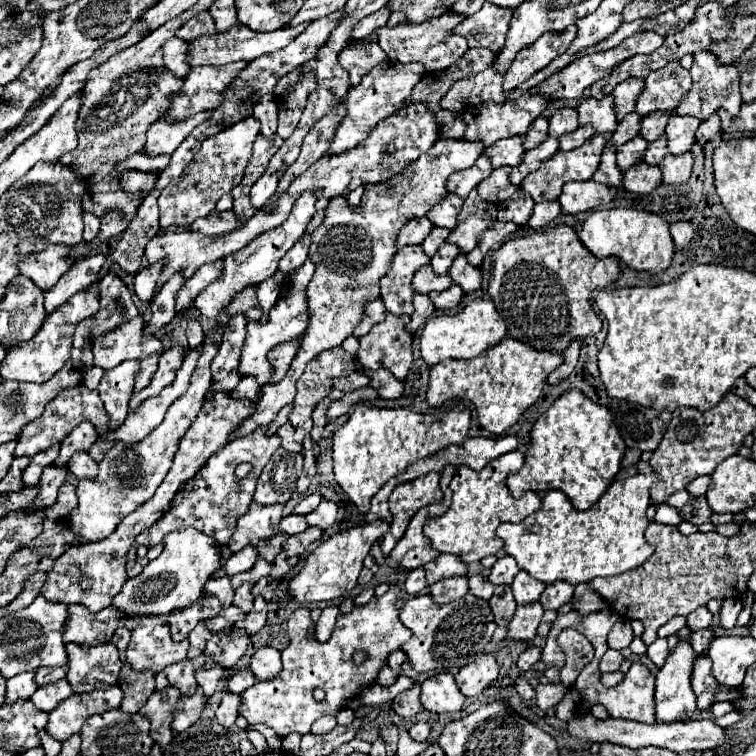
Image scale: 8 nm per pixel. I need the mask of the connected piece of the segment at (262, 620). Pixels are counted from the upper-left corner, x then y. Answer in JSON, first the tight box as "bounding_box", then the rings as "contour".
{"bounding_box":[235,596,266,635],"contour":[[[258,596],[254,599],[254,607],[252,613],[247,613],[245,615],[245,619],[241,619],[241,621],[237,621],[235,625],[237,627],[243,627],[249,635],[255,635],[261,630],[261,627],[266,624],[266,613],[261,610],[257,610],[256,603],[266,603],[263,597]]]}

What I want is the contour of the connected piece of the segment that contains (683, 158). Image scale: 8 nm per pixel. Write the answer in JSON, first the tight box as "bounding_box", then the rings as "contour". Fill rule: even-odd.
{"bounding_box":[659,155,693,185],"contour":[[[667,155],[661,163],[659,169],[663,173],[663,183],[667,185],[681,185],[691,177],[691,167],[693,167],[693,155]]]}

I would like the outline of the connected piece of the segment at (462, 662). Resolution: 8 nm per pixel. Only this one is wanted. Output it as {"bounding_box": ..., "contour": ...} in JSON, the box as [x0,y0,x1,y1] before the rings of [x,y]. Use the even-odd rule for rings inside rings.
{"bounding_box":[399,595,497,675],"contour":[[[431,595],[411,597],[405,601],[399,619],[413,633],[401,649],[405,651],[407,661],[417,673],[435,671],[455,675],[461,667],[469,665],[469,661],[473,661],[475,655],[485,651],[497,627],[487,601],[481,601],[473,595],[465,595],[463,603],[449,605],[435,605]]]}

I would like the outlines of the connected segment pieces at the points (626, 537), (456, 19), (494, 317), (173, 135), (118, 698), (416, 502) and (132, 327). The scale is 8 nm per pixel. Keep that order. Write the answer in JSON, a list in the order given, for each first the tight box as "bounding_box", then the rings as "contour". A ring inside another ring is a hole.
[{"bounding_box":[497,473,659,585],"contour":[[[639,473],[623,481],[613,481],[587,511],[577,511],[563,491],[547,491],[539,511],[531,513],[521,523],[503,523],[497,529],[497,535],[505,543],[503,551],[515,557],[519,569],[545,585],[555,581],[577,585],[589,583],[595,577],[613,577],[631,571],[643,565],[653,553],[643,533],[649,525],[645,515],[651,503],[649,487],[655,481],[659,481],[657,473]]]},{"bounding_box":[361,13,467,71],"contour":[[[445,13],[443,17],[435,17],[433,21],[425,21],[421,25],[399,25],[399,27],[379,27],[369,37],[365,37],[361,43],[379,43],[379,47],[387,53],[389,59],[401,61],[401,63],[423,63],[427,71],[441,71],[453,65],[457,59],[461,59],[467,51],[467,41],[449,35],[455,25],[459,25],[465,17],[459,13]]]},{"bounding_box":[421,299,507,365],"contour":[[[475,299],[463,311],[451,317],[433,317],[421,335],[421,357],[427,365],[437,365],[445,359],[471,359],[503,341],[507,335],[505,321],[497,313],[491,299]]]},{"bounding_box":[145,111,209,157],"contour":[[[201,111],[185,121],[175,121],[175,123],[165,121],[165,119],[155,121],[147,131],[145,153],[151,157],[157,157],[161,153],[171,155],[177,149],[177,145],[181,145],[181,141],[185,141],[185,137],[193,131],[193,127],[201,125],[207,119],[209,119],[209,111]],[[189,127],[191,127],[191,131],[189,131]]]},{"bounding_box":[45,683,123,741],"contour":[[[97,683],[93,693],[81,693],[81,695],[75,693],[69,699],[61,701],[49,713],[49,723],[45,731],[51,733],[57,741],[65,741],[81,731],[89,715],[117,709],[121,707],[121,701],[123,701],[123,691],[119,685]]]},{"bounding_box":[381,473,443,555],"contour":[[[427,473],[427,477],[419,477],[409,483],[401,483],[395,487],[395,491],[389,497],[389,511],[393,515],[391,529],[381,541],[381,549],[385,555],[393,551],[397,541],[405,535],[405,529],[411,521],[411,517],[425,505],[439,503],[443,499],[443,493],[439,489],[439,473]]]},{"bounding_box":[93,317,165,369],"contour":[[[143,317],[123,323],[117,331],[99,337],[93,345],[93,365],[113,369],[127,359],[141,361],[151,353],[163,353],[165,347],[157,337],[143,335]]]}]

